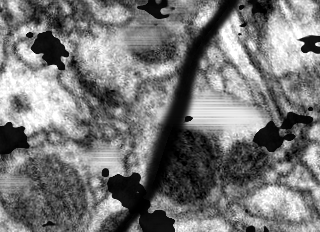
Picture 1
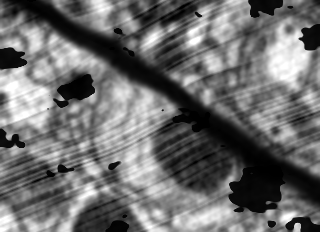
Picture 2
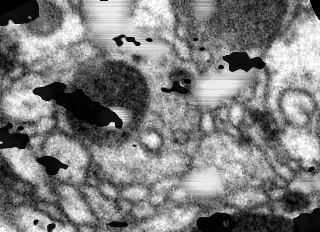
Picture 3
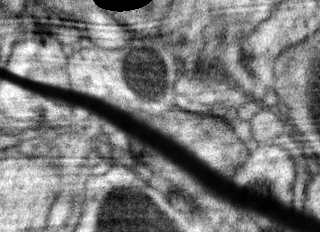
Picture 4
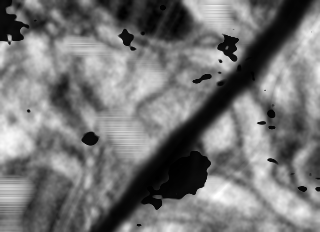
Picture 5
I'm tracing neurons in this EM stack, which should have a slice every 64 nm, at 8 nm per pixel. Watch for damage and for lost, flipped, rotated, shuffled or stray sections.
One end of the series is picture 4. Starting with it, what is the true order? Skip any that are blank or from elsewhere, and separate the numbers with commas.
4, 2, 1, 5, 3

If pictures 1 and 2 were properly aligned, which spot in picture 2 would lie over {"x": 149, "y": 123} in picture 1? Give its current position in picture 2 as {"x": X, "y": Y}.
{"x": 115, "y": 99}

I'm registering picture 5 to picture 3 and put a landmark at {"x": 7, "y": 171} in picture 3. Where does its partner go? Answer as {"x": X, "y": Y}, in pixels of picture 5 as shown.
{"x": 278, "y": 152}

